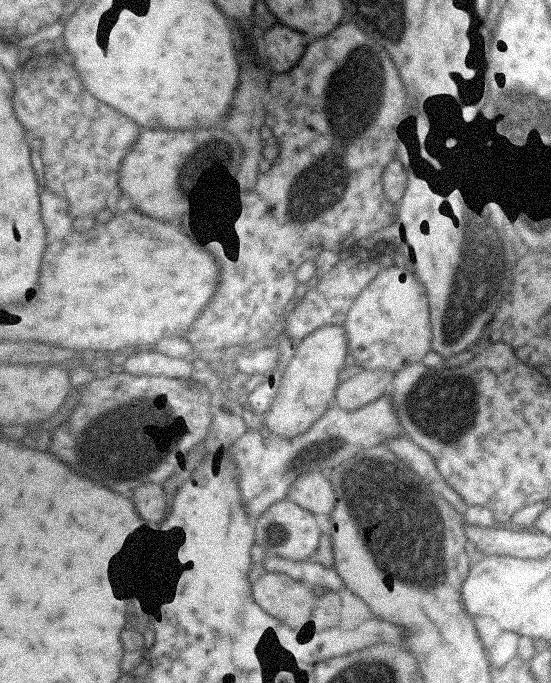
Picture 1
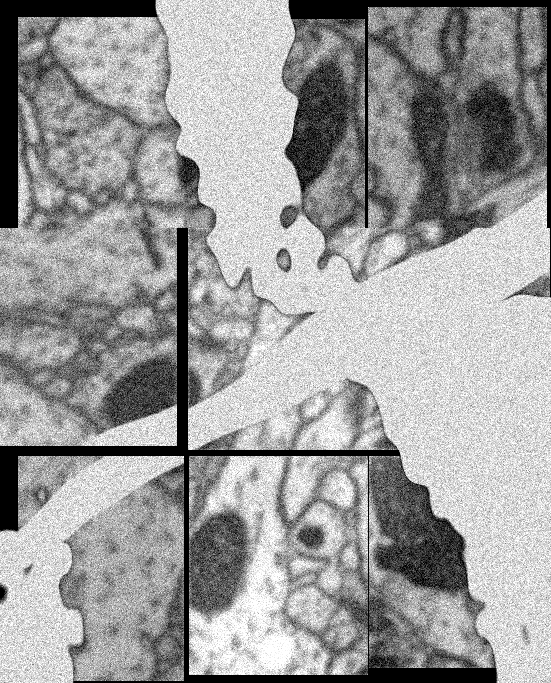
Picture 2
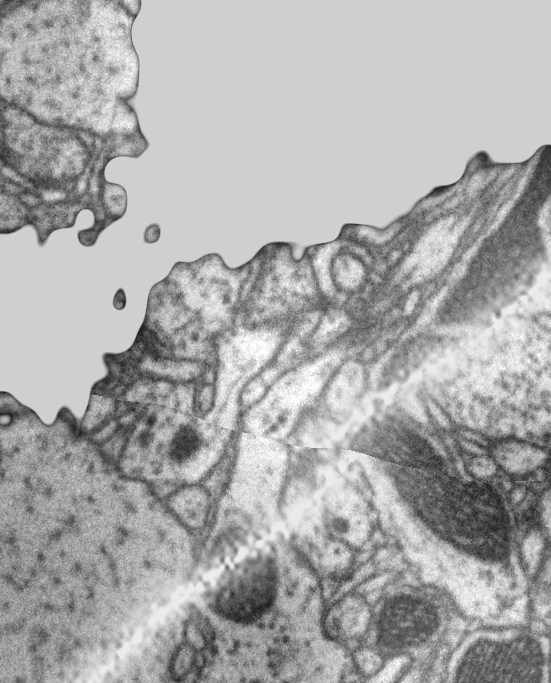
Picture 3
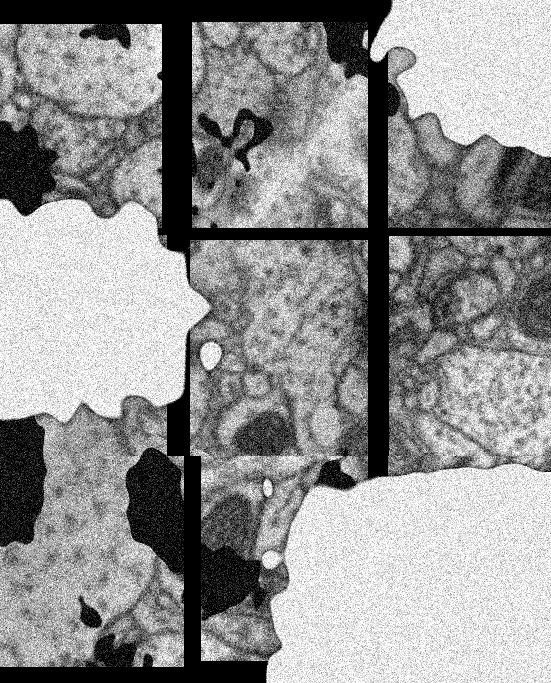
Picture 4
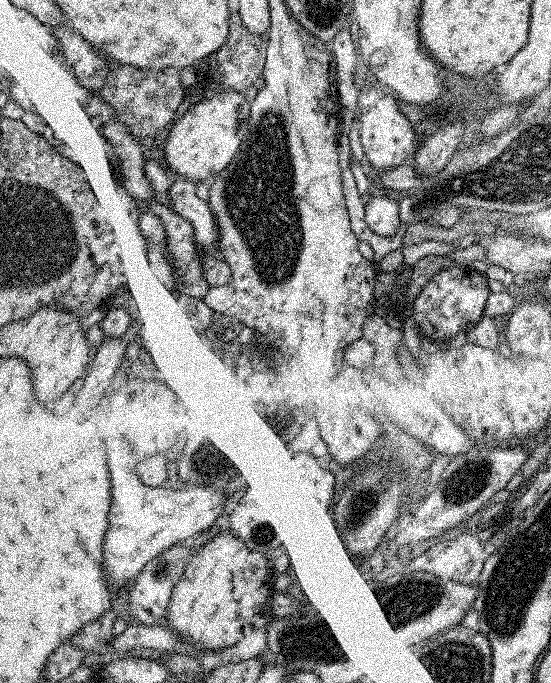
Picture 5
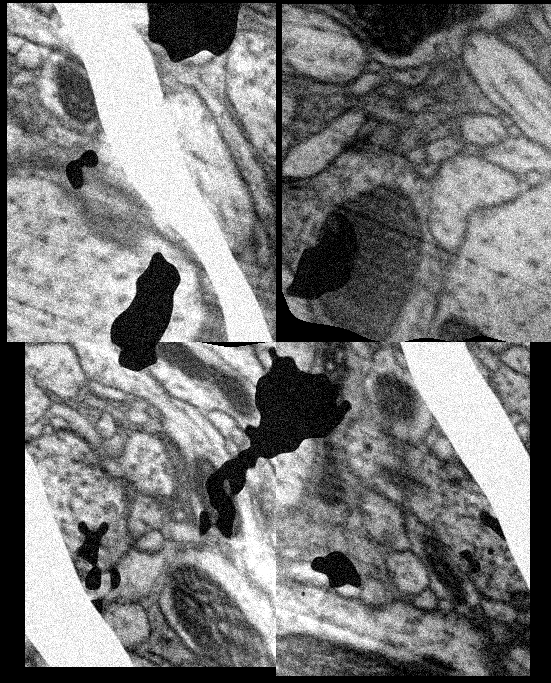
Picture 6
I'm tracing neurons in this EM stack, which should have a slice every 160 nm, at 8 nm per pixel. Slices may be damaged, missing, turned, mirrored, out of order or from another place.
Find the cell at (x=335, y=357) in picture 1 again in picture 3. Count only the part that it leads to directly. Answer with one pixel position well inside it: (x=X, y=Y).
(x=310, y=535)

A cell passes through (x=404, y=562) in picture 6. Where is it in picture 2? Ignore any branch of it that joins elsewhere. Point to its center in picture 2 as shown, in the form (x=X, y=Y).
(x=384, y=255)

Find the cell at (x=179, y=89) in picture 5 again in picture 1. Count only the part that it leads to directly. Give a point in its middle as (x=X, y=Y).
(x=84, y=141)

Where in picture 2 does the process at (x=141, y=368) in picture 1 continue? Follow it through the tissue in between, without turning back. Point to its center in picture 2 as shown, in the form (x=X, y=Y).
(x=142, y=318)

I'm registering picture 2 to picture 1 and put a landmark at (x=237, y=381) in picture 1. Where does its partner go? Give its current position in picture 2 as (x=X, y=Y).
(x=243, y=351)

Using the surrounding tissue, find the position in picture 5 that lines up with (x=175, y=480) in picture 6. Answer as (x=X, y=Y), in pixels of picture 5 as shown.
(x=487, y=411)

